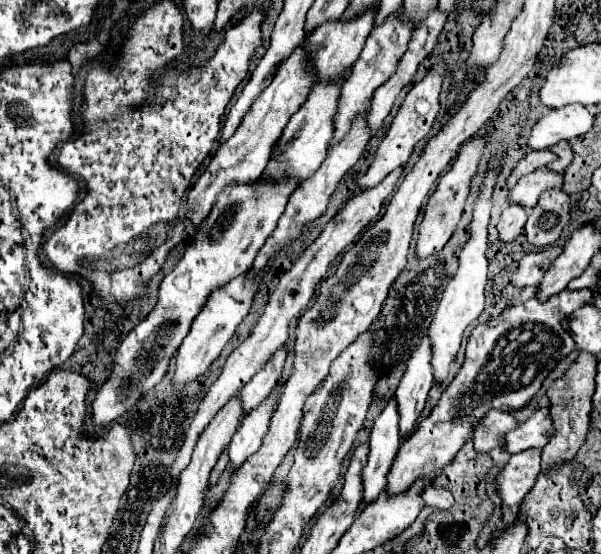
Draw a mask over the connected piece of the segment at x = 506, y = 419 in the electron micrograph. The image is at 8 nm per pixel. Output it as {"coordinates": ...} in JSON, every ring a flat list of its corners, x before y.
{"coordinates":[[491,409,477,423,473,423,473,443,479,453,489,453,491,449,501,449,501,439,505,431,517,427,517,421,507,411]]}

